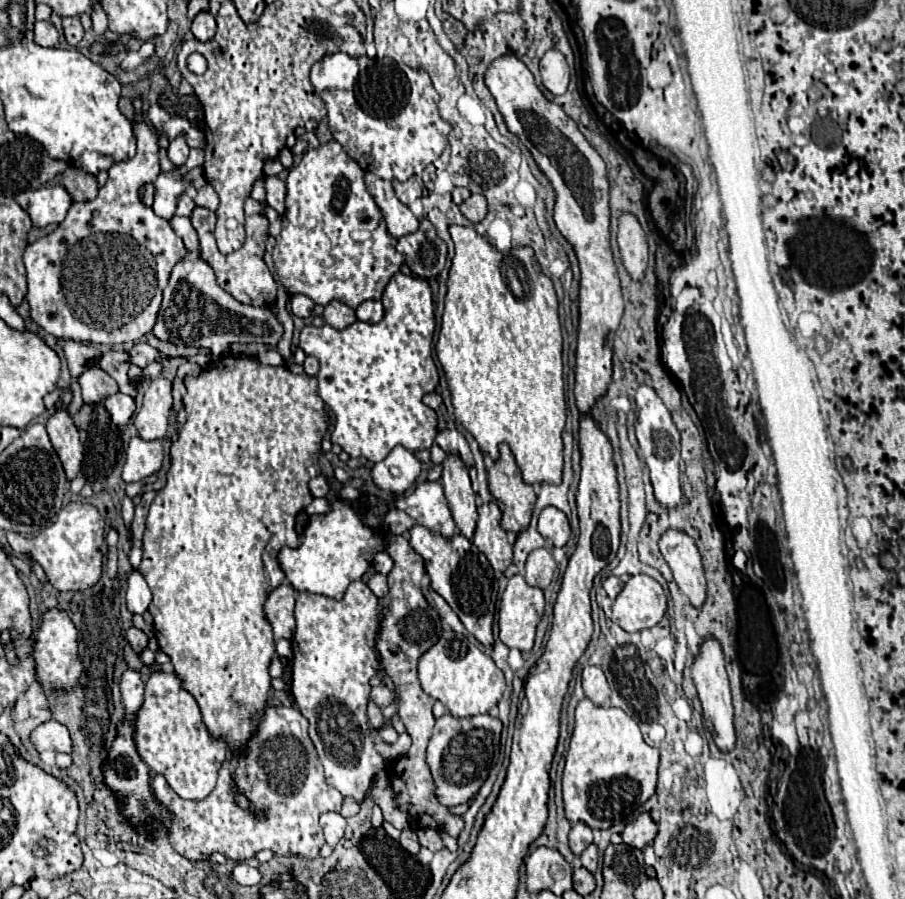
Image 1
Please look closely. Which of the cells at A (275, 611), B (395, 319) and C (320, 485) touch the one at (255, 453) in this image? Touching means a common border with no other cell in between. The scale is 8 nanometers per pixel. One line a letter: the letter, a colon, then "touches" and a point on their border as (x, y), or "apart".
A: touches (264, 614)
B: touches (317, 393)
C: touches (308, 486)

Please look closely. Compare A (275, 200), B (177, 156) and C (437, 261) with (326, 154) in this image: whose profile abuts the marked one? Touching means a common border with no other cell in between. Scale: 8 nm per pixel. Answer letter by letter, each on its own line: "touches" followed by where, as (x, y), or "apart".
A: touches (284, 196)
B: apart
C: touches (399, 251)

